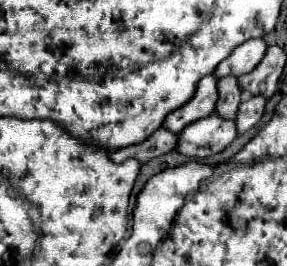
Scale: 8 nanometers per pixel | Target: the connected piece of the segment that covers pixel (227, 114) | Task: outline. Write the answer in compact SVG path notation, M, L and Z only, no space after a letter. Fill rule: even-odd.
M226 76L218 82L218 104L216 104L216 110L222 118L230 118L234 120L236 114L238 114L238 106L242 102L242 90L240 90L240 84L238 84L238 78L236 76Z

